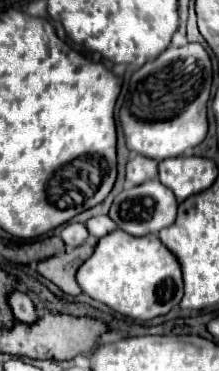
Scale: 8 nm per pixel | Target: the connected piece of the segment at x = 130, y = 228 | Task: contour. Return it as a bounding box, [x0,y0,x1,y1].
[109,179,177,237]

